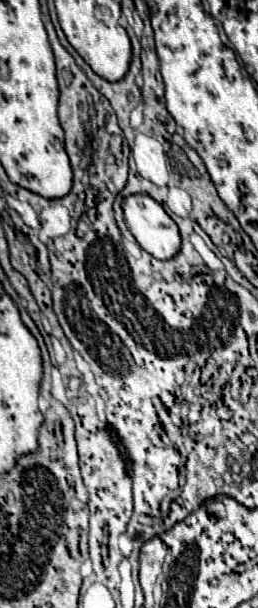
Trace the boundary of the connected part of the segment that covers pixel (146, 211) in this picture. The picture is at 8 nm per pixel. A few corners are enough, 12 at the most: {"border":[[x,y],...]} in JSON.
{"border":[[123,197],[137,243],[153,257],[179,251],[179,229],[153,197]]}

